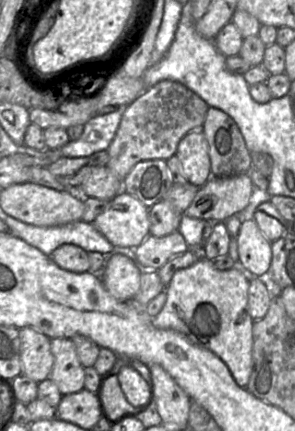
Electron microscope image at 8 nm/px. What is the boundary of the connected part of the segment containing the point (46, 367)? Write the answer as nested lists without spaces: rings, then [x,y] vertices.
[[[31,328],[19,329],[22,375],[36,383],[50,378],[54,365],[51,339]]]

